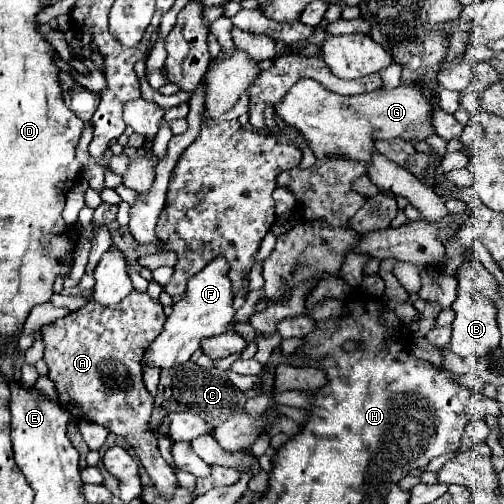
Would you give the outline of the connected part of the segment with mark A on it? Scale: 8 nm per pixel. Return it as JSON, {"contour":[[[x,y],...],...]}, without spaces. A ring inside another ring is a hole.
{"contour":[[[133,290],[115,306],[101,306],[91,298],[87,306],[43,326],[41,332],[45,338],[45,362],[49,378],[57,388],[59,404],[71,416],[91,420],[105,426],[109,432],[127,438],[159,496],[169,500],[173,490],[179,488],[179,482],[173,468],[161,458],[157,438],[149,428],[153,396],[143,384],[141,370],[145,348],[159,336],[163,324],[163,306],[147,294]]]}

